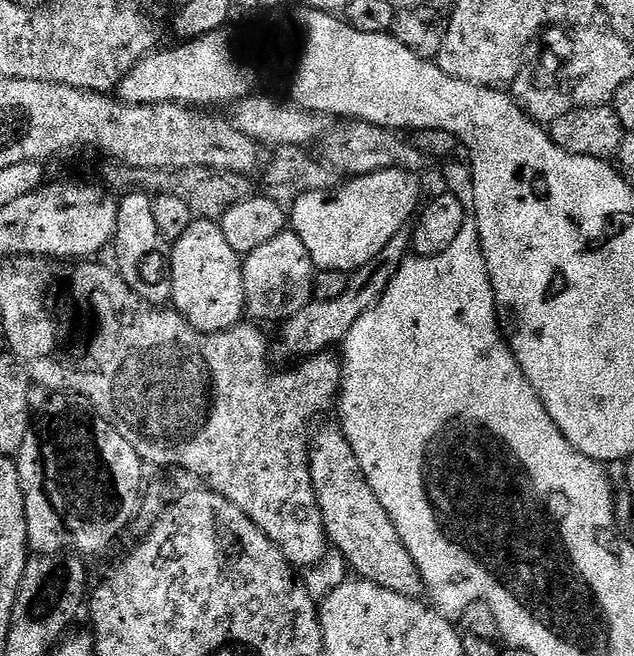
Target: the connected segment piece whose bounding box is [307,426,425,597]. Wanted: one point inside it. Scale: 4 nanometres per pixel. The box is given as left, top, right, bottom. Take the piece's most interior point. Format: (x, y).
(358, 528)

